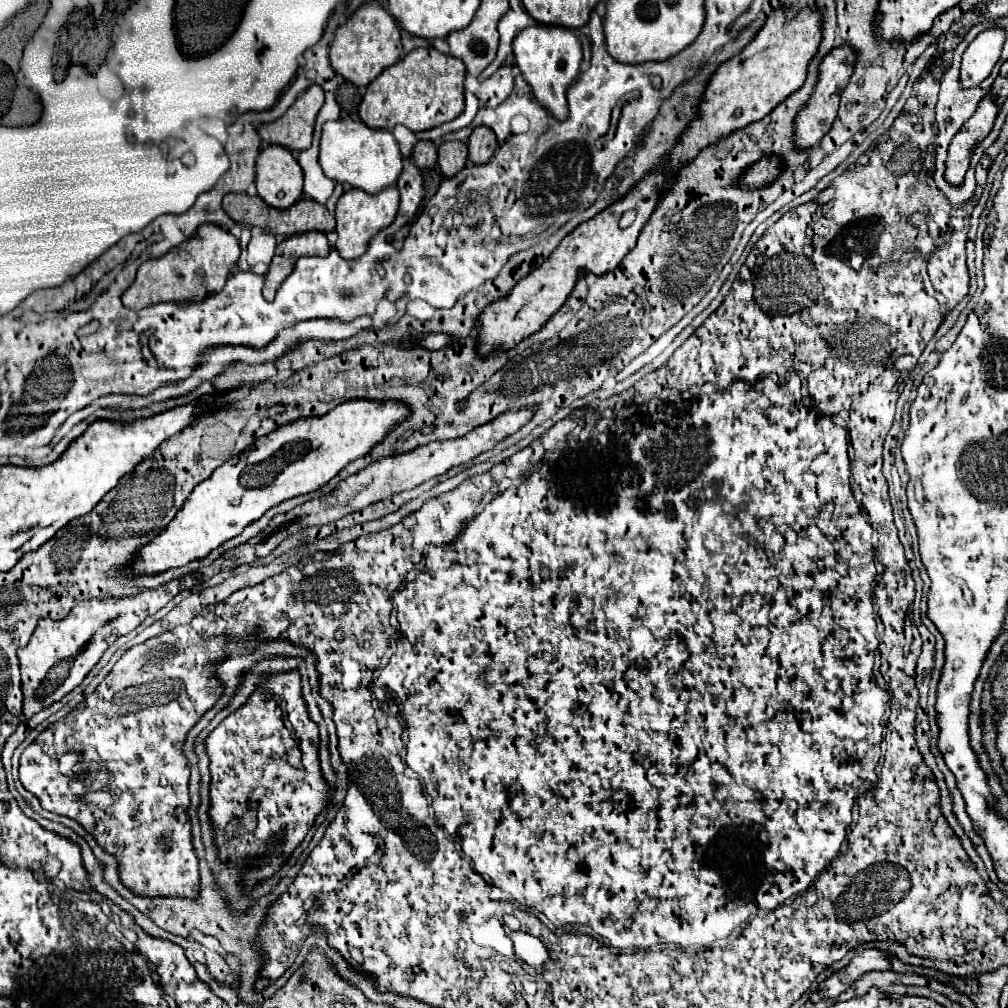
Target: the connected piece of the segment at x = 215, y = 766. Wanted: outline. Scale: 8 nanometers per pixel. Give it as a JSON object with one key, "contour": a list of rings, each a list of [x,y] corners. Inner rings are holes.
{"contour":[[[290,671],[282,675],[272,675],[264,685],[260,685],[254,695],[248,699],[246,705],[242,705],[238,711],[230,713],[206,739],[206,749],[210,757],[210,773],[212,773],[212,783],[210,783],[210,819],[214,825],[214,837],[216,837],[216,847],[221,860],[225,860],[232,855],[232,862],[239,862],[239,854],[255,849],[264,849],[270,837],[281,835],[284,837],[280,847],[280,852],[286,851],[286,857],[290,857],[294,849],[303,841],[306,834],[313,826],[316,815],[326,807],[326,801],[330,797],[330,787],[324,781],[320,773],[320,763],[318,763],[318,725],[310,721],[306,703],[300,693],[300,673]],[[298,743],[300,747],[300,767],[292,765],[288,761],[288,751]],[[250,807],[256,809],[256,819],[259,819],[255,830],[250,832],[239,822],[236,828],[236,839],[232,842],[233,853],[230,853],[225,843],[226,827],[230,821],[236,819],[252,819],[249,813]]]}

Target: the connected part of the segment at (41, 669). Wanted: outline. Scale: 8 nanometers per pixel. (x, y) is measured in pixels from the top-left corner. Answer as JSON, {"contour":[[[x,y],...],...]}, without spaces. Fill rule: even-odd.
{"contour":[[[144,591],[136,599],[90,599],[78,603],[72,613],[62,621],[42,619],[26,647],[18,651],[20,671],[22,671],[22,691],[24,691],[24,711],[22,717],[30,719],[34,715],[34,707],[46,709],[46,703],[56,703],[64,695],[68,695],[74,687],[78,687],[90,669],[100,661],[106,647],[120,635],[118,623],[122,623],[122,611],[148,611],[154,609],[152,593]],[[60,661],[68,661],[68,677],[58,687],[40,687],[48,677],[50,669]]]}

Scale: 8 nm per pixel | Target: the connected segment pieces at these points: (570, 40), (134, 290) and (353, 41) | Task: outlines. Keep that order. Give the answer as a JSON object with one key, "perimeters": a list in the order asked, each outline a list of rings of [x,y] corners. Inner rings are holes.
{"perimeters":[[[[532,25],[522,29],[514,39],[514,57],[520,73],[532,87],[538,103],[558,121],[568,117],[566,91],[572,81],[578,77],[582,47],[578,37],[566,27],[550,27],[550,25]]],[[[206,223],[198,227],[198,233],[192,239],[174,247],[164,257],[144,261],[138,269],[136,281],[124,291],[122,303],[128,309],[144,309],[164,301],[174,301],[174,303],[202,301],[224,287],[228,275],[236,267],[238,257],[240,257],[238,239],[230,235],[226,229]]],[[[376,1],[364,3],[344,25],[336,29],[334,41],[330,43],[330,65],[352,85],[368,85],[386,67],[394,65],[400,59],[400,55],[400,29],[394,17],[388,11],[384,11],[382,5]]]]}

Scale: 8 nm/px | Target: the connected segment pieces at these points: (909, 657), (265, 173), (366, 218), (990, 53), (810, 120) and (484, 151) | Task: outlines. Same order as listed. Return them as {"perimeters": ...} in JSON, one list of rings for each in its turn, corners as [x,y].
{"perimeters":[[[[914,635],[914,651],[912,653],[904,653],[904,671],[914,671],[916,659],[920,655],[920,647],[922,647],[920,635]]],[[[268,145],[260,151],[256,159],[256,189],[270,207],[292,207],[302,197],[302,183],[302,167],[288,149]]],[[[386,187],[384,191],[380,191],[376,195],[368,195],[362,189],[350,189],[348,193],[344,193],[336,203],[336,233],[338,233],[336,251],[340,253],[340,257],[356,259],[356,257],[364,255],[370,239],[378,231],[392,225],[398,205],[400,205],[400,195],[398,195],[396,187]]],[[[992,27],[982,31],[964,51],[962,55],[962,69],[960,69],[960,81],[964,87],[978,85],[984,81],[994,63],[1000,59],[1002,47],[1006,41],[1006,33],[1002,27]]],[[[834,47],[828,57],[822,61],[820,65],[820,77],[818,77],[818,85],[814,95],[810,97],[810,101],[806,103],[806,107],[798,113],[796,123],[794,123],[794,137],[796,137],[796,145],[798,149],[810,149],[816,143],[820,143],[820,139],[830,131],[832,121],[836,119],[836,111],[838,111],[838,101],[840,101],[840,93],[844,91],[846,83],[850,81],[850,75],[854,73],[854,63],[856,63],[856,55],[854,51],[850,51],[850,47]]],[[[476,127],[470,135],[468,141],[468,151],[470,151],[470,161],[476,165],[484,165],[490,161],[496,149],[496,135],[488,127]]]]}

